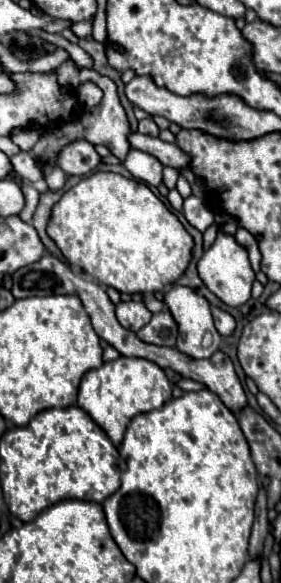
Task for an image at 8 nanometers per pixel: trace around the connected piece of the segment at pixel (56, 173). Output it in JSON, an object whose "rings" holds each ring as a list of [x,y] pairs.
{"rings":[[[53,167],[51,169],[51,173],[47,173],[47,187],[51,189],[51,191],[57,191],[57,189],[61,189],[63,185],[65,185],[65,171],[61,169],[61,167]]]}

